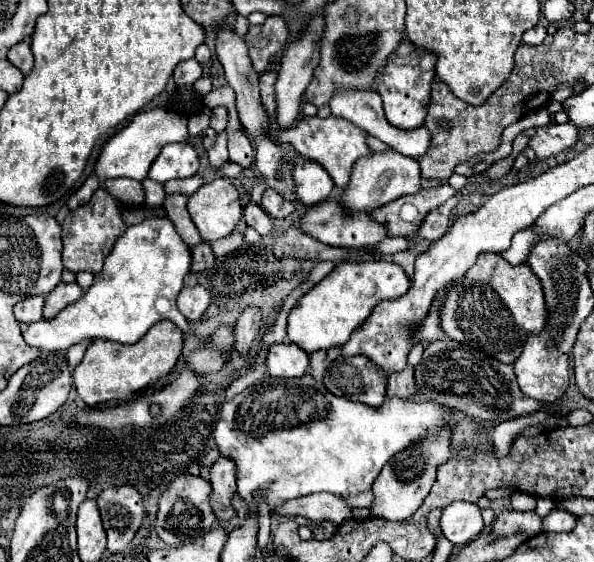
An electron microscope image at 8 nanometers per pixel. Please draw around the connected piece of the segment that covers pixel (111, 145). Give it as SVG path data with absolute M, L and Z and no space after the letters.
M147 109L137 113L131 123L121 129L113 139L107 141L107 145L103 147L99 161L95 165L95 173L99 175L101 181L105 179L115 179L115 177L129 177L135 181L143 181L149 173L151 163L155 161L155 157L159 155L161 147L165 147L167 143L181 143L187 141L189 131L187 131L187 117L179 115L179 113L171 113L171 109Z

